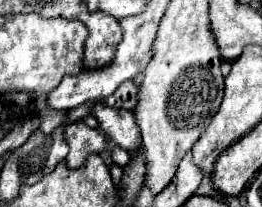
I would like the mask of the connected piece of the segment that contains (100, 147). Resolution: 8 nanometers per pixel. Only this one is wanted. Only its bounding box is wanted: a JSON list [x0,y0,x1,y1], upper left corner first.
[64,120,106,170]

